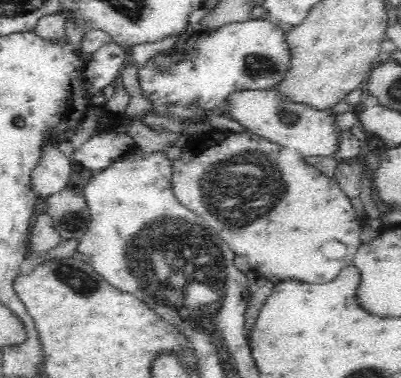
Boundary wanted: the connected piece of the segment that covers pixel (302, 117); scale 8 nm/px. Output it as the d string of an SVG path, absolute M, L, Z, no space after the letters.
M275 88L262 91L238 91L228 101L224 103L222 113L228 112L230 117L247 131L282 147L293 149L304 158L312 155L334 156L338 151L341 130L336 126L335 119L327 112L312 109L309 105L282 101Z

